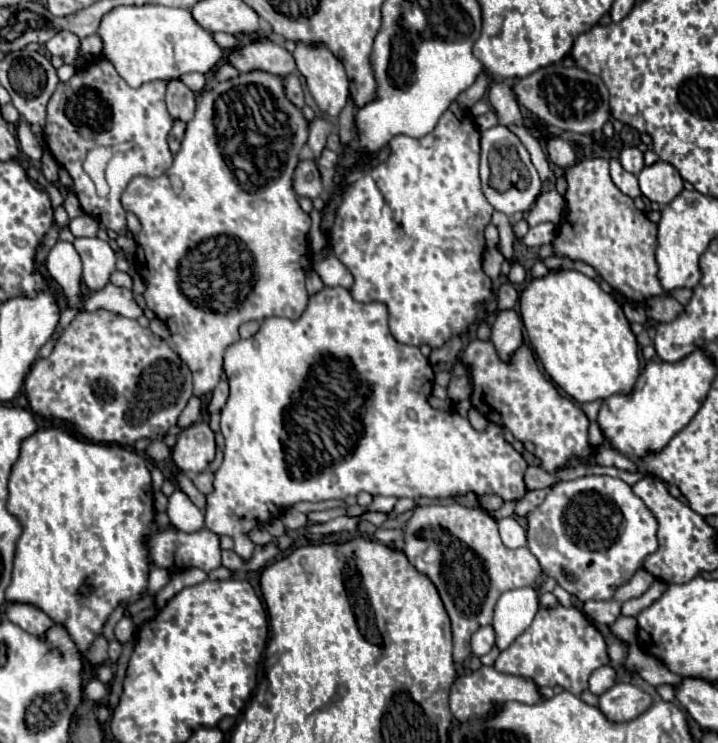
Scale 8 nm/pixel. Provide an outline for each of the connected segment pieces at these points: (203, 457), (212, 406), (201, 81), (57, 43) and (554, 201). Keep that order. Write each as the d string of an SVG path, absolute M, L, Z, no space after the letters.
M200 420L184 428L176 446L172 448L172 460L182 472L190 476L204 472L214 460L214 432L210 426Z
M222 378L220 384L212 390L212 396L210 396L210 402L208 402L208 406L206 406L206 412L208 412L208 414L220 412L222 406L226 404L226 400L228 400L228 382L226 382L226 378Z
M198 72L186 74L186 86L188 86L190 90L200 92L200 90L204 88L204 84L206 84L206 76L202 76L202 74L198 74Z
M58 32L54 38L50 38L46 42L46 50L52 54L52 56L60 56L66 64L72 64L72 66L78 66L80 60L78 60L78 46L80 46L80 38L74 36L72 32Z
M556 190L546 192L546 194L540 194L540 198L532 206L532 210L526 214L526 222L528 222L530 228L540 224L540 222L560 224L562 218L564 218L564 210L566 210L564 198Z

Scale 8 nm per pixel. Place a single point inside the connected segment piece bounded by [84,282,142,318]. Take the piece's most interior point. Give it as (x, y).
(113, 298)

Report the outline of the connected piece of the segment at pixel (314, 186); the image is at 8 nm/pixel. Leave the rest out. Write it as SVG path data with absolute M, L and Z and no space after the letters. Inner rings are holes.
M304 160L298 164L296 174L294 174L294 190L298 196L308 196L308 198L316 198L324 192L316 162Z

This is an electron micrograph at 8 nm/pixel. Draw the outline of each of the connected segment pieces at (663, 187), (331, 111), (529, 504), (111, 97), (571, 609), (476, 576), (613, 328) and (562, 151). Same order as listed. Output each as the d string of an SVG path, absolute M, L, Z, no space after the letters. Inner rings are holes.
M666 162L644 166L644 170L638 174L638 182L642 194L658 204L668 204L684 188L684 180L678 170Z
M296 44L294 60L296 60L296 68L306 78L308 90L310 90L312 98L316 100L320 112L328 114L330 118L336 118L346 104L348 88L350 88L350 82L348 82L342 62L324 44Z
M542 488L542 490L532 490L532 492L528 492L528 494L524 496L524 500L520 500L520 502L516 504L514 516L518 516L518 518L528 516L528 512L532 512L538 504L542 504L542 500L546 498L548 490L550 490L550 488Z
M98 58L78 72L82 74L74 74L68 82L60 82L48 102L44 126L46 144L54 158L68 170L82 210L116 234L126 234L126 210L120 204L120 194L98 196L94 182L82 168L82 162L90 148L134 140L136 148L130 150L130 178L156 178L164 174L172 164L172 152L166 138L174 122L164 104L166 82L154 80L140 88L130 88L106 58Z
M560 602L554 608L538 610L538 616L532 620L530 628L502 650L496 658L494 668L504 674L530 678L536 686L560 686L576 696L588 688L588 676L606 664L608 652L606 642L600 630L586 618L586 614L576 606L562 606Z
M460 504L450 506L422 506L416 508L410 522L404 528L404 552L408 560L428 578L434 582L434 586L440 592L440 598L448 610L448 616L452 620L452 636L454 636L454 662L462 664L470 656L470 636L482 628L492 624L492 614L498 598L508 592L510 588L524 588L534 584L542 576L542 568L536 560L536 556L524 546L510 550L502 544L498 536L496 520L488 516L482 508L466 508Z
M556 270L542 278L532 278L520 294L520 316L528 334L528 342L536 356L542 360L552 380L576 402L594 402L598 398L610 398L612 394L628 394L640 374L638 342L624 316L622 302L612 294L606 294L598 282L584 276L578 270Z
M550 138L546 142L546 150L548 150L548 160L560 170L570 170L576 164L574 150L562 138Z

